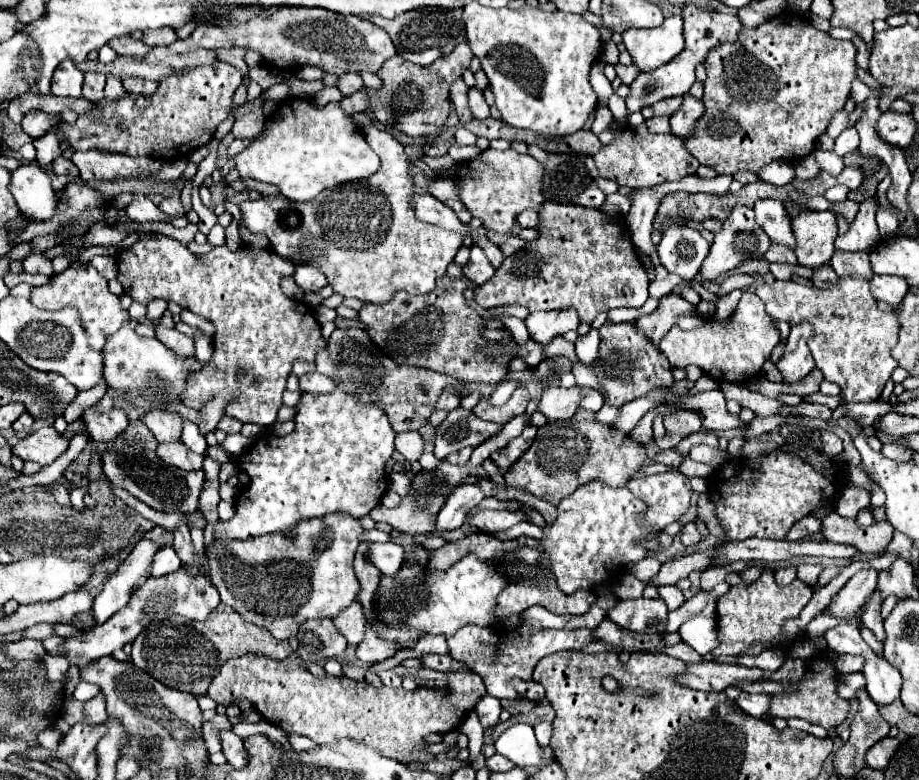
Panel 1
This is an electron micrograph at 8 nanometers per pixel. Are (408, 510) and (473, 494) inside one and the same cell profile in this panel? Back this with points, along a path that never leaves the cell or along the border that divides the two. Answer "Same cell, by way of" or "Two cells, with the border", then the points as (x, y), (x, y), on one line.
Two cells, with the border (434, 532), (439, 511), (446, 504), (447, 497), (459, 485), (464, 484)

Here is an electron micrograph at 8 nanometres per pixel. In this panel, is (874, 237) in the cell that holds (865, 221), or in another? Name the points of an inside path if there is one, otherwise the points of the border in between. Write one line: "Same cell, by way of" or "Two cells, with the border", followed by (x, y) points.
Same cell, by way of (868, 229)

